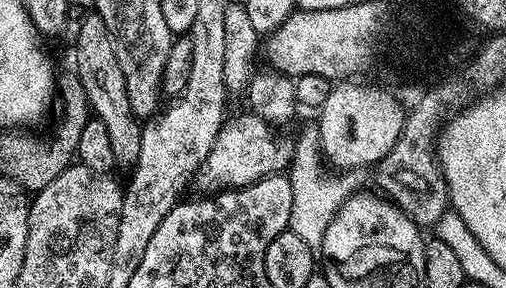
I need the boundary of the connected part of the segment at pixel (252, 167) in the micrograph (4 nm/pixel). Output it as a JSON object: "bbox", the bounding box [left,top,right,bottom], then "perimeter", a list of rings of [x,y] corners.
{"bbox":[197,113,279,193],"perimeter":[[[254,113],[228,118],[222,124],[219,135],[213,141],[212,151],[197,170],[199,187],[209,193],[223,193],[228,189],[247,189],[276,170],[279,151],[271,140],[272,132],[266,123]]]}

